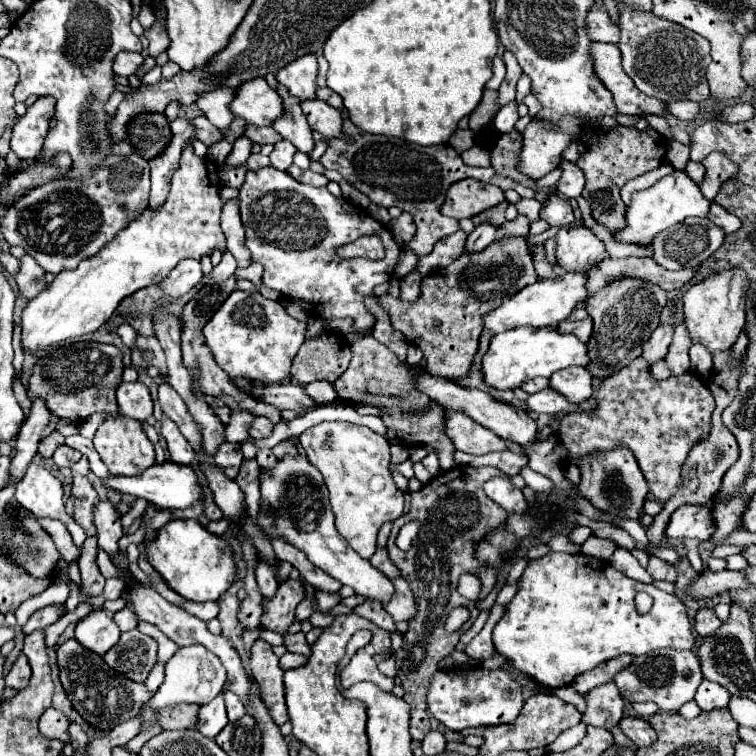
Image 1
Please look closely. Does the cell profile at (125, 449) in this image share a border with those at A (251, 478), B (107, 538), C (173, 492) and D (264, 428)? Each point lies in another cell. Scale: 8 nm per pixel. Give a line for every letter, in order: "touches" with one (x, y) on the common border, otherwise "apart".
A: apart
B: apart
C: touches (132, 475)
D: apart

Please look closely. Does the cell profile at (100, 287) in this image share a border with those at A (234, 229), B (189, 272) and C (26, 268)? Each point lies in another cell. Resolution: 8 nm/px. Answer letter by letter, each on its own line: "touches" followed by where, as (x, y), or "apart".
A: touches (221, 227)
B: touches (175, 266)
C: touches (39, 293)

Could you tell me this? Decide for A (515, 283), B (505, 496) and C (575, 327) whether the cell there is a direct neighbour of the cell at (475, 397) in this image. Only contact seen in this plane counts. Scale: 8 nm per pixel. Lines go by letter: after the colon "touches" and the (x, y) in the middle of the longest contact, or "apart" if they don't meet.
A: touches (436, 376)
B: apart
C: apart

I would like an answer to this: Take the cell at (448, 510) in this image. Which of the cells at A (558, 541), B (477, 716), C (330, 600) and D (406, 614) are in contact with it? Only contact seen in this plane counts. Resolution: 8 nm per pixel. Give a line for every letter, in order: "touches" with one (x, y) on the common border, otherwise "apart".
A: apart
B: touches (427, 691)
C: apart
D: touches (413, 594)

